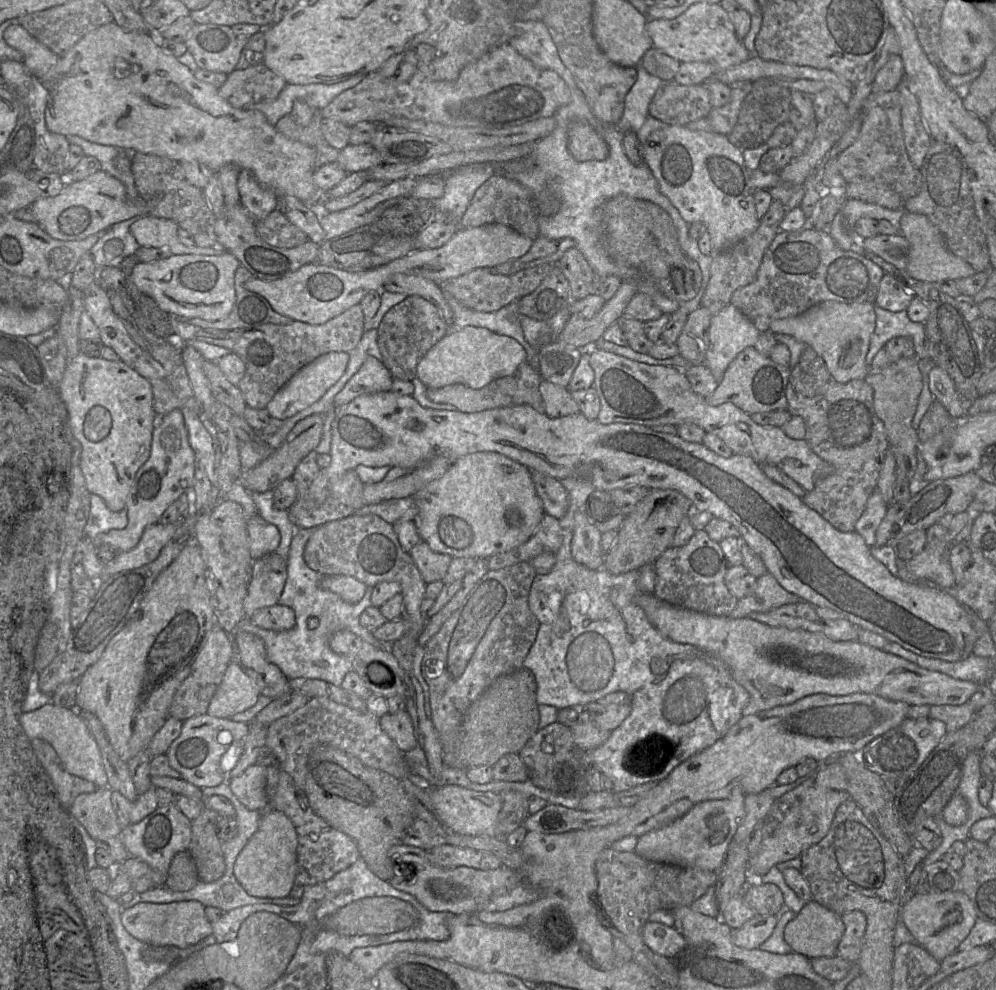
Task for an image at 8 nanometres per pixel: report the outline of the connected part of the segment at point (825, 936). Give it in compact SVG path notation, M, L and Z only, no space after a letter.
M810 901L787 923L784 940L794 953L808 959L831 958L836 956L844 930L841 915Z

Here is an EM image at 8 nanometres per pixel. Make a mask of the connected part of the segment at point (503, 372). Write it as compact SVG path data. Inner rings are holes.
M454 327L452 336L441 344L428 359L425 367L425 380L435 388L464 384L474 389L481 389L495 380L513 375L524 363L527 363L527 352L515 339L486 328L472 327L464 331L456 331Z

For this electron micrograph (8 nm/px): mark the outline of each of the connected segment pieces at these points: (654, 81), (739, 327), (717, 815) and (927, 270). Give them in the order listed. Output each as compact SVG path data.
M638 66L638 79L626 97L624 113L616 124L621 132L634 131L640 143L645 143L654 131L668 126L649 114L649 106L663 83L662 78Z
M731 303L712 316L709 327L709 347L704 365L707 366L718 383L735 357L747 347L753 347L760 331L755 325Z
M735 788L726 799L698 803L669 826L640 836L637 853L655 862L718 872L745 817L745 795L741 788Z
M905 211L899 220L899 234L909 242L906 272L911 278L923 282L956 281L975 273L970 264L948 249L940 230L925 215Z

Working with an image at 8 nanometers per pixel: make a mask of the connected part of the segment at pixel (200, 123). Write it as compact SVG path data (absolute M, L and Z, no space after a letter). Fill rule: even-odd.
M116 22L104 25L84 36L64 55L59 56L55 66L49 69L44 76L44 85L48 90L48 106L46 110L46 124L50 132L64 136L78 136L96 144L108 145L165 157L178 162L197 162L209 167L234 166L246 169L261 183L270 184L287 197L317 202L326 213L332 213L332 200L323 200L321 192L315 182L315 173L318 171L318 150L288 135L287 126L279 126L275 118L268 118L256 108L237 108L227 98L223 97L220 88L198 79L194 72L177 57L169 47L169 40L158 31L131 30Z

